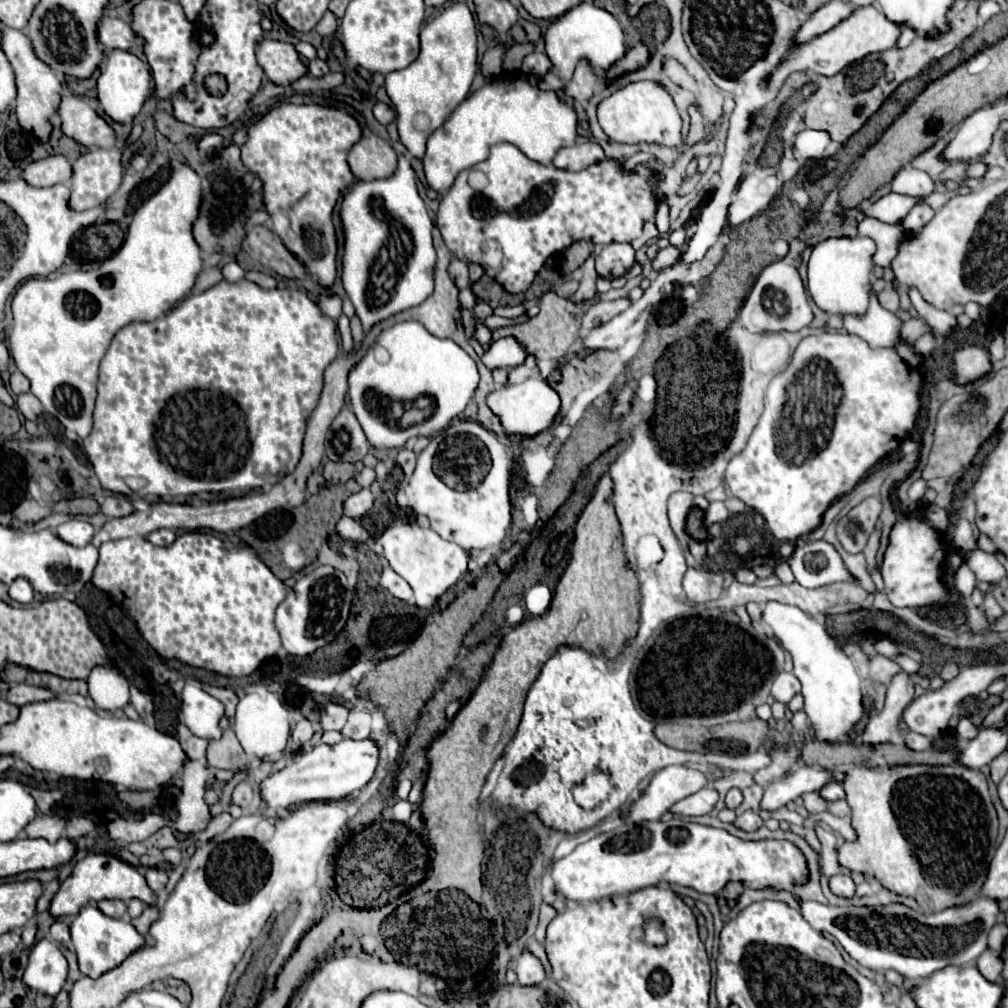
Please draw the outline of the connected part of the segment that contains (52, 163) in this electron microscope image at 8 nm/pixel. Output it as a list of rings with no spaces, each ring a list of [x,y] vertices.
[[[49,156],[49,158],[27,164],[21,170],[21,178],[27,180],[27,184],[37,186],[37,188],[69,184],[71,182],[71,162],[65,156]]]

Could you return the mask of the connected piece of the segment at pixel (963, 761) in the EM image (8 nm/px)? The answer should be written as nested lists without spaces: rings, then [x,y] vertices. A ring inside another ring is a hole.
[[[997,728],[979,730],[979,736],[969,740],[965,748],[959,752],[957,764],[979,770],[981,766],[989,764],[995,756],[999,756],[999,752],[1003,752],[1005,746],[1007,746],[1007,730]]]

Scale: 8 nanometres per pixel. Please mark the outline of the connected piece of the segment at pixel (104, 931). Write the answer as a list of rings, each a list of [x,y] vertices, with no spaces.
[[[97,906],[81,908],[81,912],[69,924],[69,930],[71,930],[71,942],[77,954],[79,970],[83,976],[91,976],[91,978],[97,978],[103,972],[119,966],[129,956],[129,952],[135,952],[141,946],[145,946],[145,938],[139,932],[135,932],[133,924],[125,920],[109,918]]]

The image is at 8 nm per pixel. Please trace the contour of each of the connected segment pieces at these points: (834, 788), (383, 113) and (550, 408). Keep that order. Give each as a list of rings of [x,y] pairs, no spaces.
[[[831,782],[831,784],[827,784],[825,788],[821,788],[819,794],[821,794],[825,800],[829,800],[829,802],[833,802],[833,800],[845,800],[843,786],[837,784],[837,782]]]
[[[379,102],[379,104],[373,108],[373,114],[375,114],[375,118],[377,118],[383,126],[387,126],[387,124],[391,124],[391,122],[397,120],[397,112],[395,112],[391,106],[383,104],[383,102]]]
[[[529,356],[523,366],[517,366],[509,372],[507,386],[495,390],[487,398],[487,404],[501,418],[505,432],[515,434],[515,436],[533,436],[549,428],[555,414],[559,412],[559,396],[543,378],[539,378],[533,356]]]

